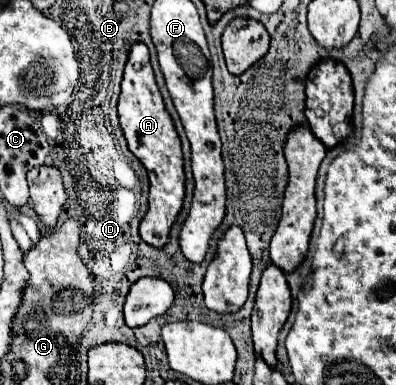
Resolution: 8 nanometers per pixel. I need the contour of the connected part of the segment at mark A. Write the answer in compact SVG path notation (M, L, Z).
M134 44L128 54L122 92L118 98L118 116L130 152L146 166L150 178L150 206L144 220L140 222L140 236L146 244L154 248L164 248L170 236L170 228L184 204L186 178L180 138L168 110L164 108L164 100L150 66L148 48L144 44Z

